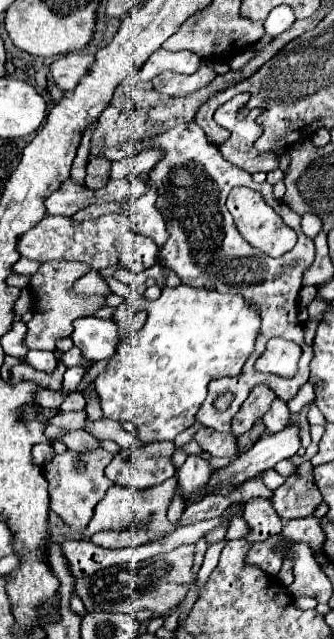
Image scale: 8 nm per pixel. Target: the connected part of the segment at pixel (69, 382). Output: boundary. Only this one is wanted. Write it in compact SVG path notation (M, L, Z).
M79 365L67 368L63 375L62 392L72 392L72 390L76 390L76 386L80 384L80 380L82 380L84 374L84 366Z

